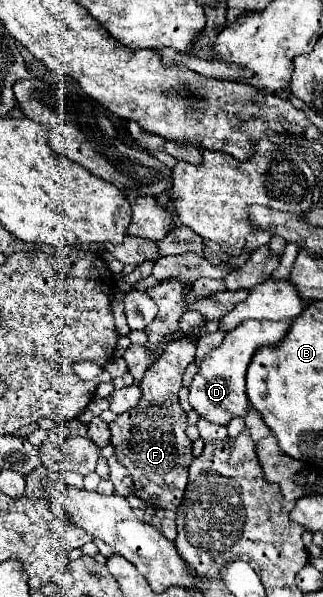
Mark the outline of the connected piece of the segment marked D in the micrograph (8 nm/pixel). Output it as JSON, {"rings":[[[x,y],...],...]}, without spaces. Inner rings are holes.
{"rings":[[[248,319],[240,323],[236,329],[228,331],[222,345],[214,349],[200,365],[200,371],[190,383],[190,405],[194,411],[198,411],[202,417],[210,419],[212,423],[228,425],[232,417],[242,417],[248,409],[250,403],[244,399],[244,377],[246,369],[258,351],[258,347],[276,347],[286,333],[290,331],[292,321],[282,319],[282,321],[260,321],[260,319]]]}

